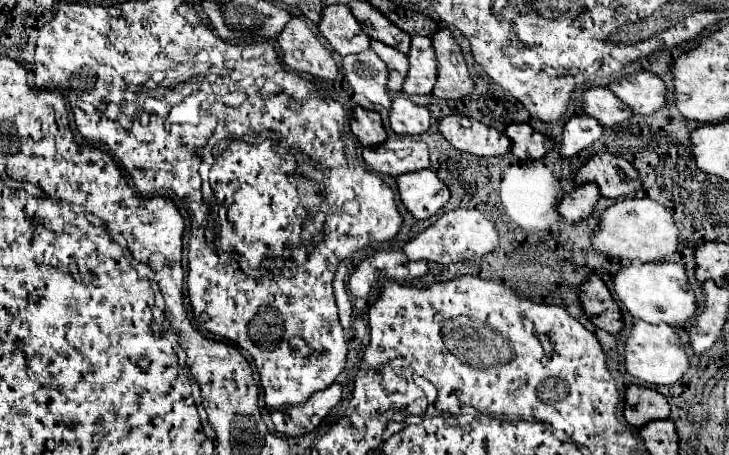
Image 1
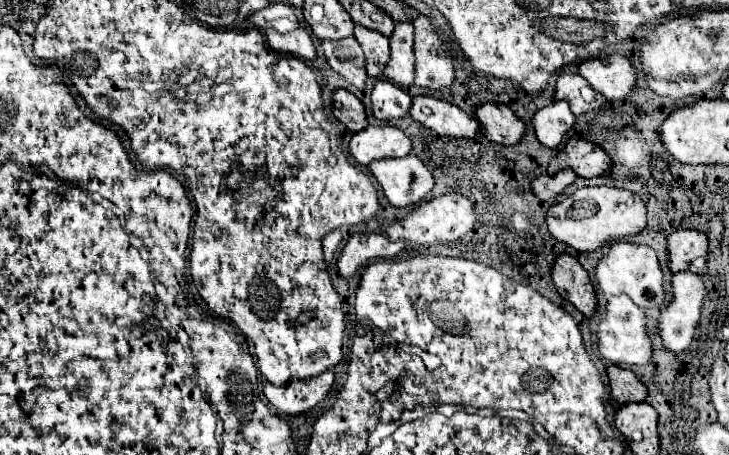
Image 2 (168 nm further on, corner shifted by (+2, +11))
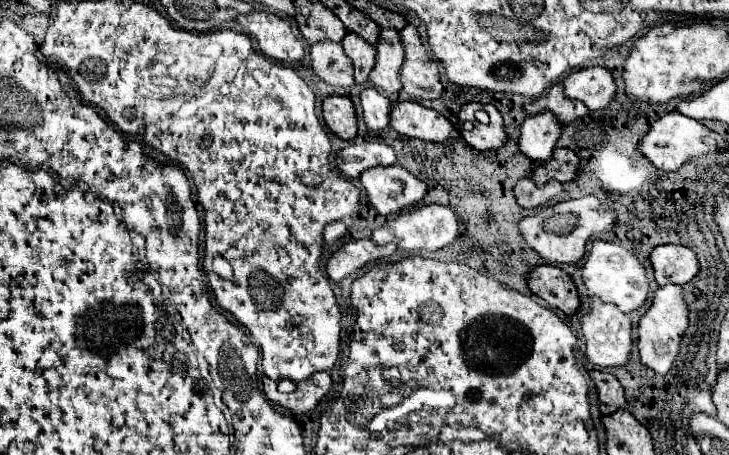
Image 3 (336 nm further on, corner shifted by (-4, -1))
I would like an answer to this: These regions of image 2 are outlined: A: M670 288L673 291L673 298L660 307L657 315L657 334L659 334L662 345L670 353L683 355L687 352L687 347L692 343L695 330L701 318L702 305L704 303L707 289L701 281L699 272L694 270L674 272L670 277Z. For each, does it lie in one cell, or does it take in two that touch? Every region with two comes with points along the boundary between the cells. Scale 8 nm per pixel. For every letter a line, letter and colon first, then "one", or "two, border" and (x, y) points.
A: one

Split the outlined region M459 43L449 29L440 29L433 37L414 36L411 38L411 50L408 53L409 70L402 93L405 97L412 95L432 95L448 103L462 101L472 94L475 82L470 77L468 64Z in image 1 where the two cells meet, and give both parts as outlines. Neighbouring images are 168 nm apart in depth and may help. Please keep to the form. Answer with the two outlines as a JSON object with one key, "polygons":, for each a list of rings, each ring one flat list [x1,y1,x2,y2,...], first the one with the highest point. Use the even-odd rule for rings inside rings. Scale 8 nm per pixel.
{"polygons":[[[443,28,437,31,431,39,434,42,434,49,438,59,437,82,432,91,433,99,453,103,453,101,462,101,462,99,468,98,468,95,474,91,475,82,470,77,463,51,459,43,455,40,453,33,449,29]],[[427,36,411,38,408,59,409,70,402,87,403,95,432,95,438,74,438,59,432,39]]]}

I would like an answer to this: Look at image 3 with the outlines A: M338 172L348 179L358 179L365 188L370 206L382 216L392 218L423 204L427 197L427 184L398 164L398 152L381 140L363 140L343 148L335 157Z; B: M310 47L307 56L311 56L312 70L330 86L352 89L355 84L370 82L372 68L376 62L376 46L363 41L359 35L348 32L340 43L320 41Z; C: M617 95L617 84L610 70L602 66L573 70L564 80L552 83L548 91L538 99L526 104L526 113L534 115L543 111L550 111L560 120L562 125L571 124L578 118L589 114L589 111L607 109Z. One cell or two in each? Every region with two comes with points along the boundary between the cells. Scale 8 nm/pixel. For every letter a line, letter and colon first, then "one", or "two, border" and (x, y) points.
A: two, border (397, 163), (368, 167), (358, 178)
B: two, border (340, 42), (353, 64), (353, 76), (356, 83)
C: two, border (562, 81), (563, 93), (570, 99), (579, 99), (590, 110)

